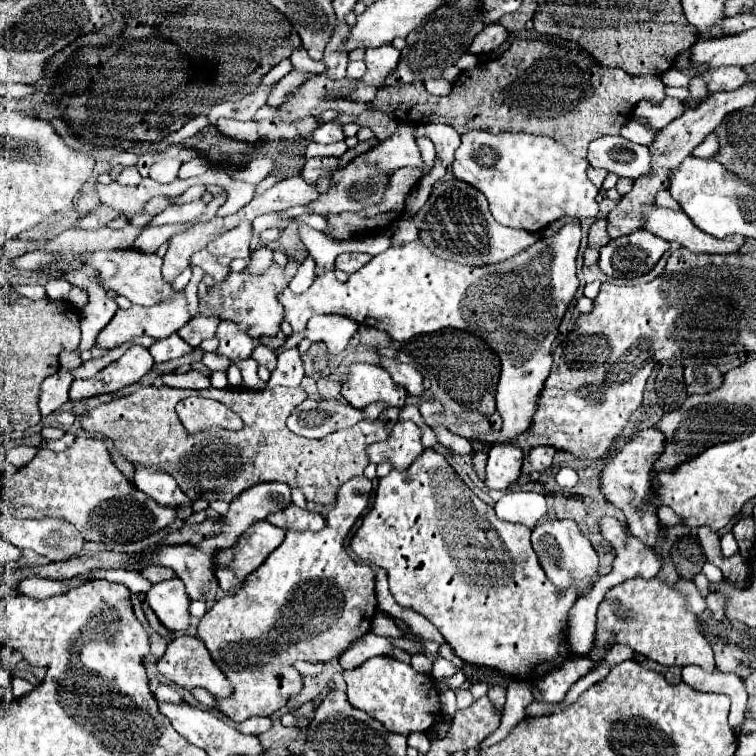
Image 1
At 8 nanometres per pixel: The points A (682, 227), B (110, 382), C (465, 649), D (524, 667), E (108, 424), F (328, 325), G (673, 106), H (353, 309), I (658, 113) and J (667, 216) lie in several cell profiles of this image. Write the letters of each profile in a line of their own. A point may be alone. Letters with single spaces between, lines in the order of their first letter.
A J
B
C D
E
F
G I
H

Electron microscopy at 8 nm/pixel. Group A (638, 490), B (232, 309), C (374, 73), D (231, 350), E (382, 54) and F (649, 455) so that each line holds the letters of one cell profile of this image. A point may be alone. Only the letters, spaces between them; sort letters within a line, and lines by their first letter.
A F
B
C E
D

